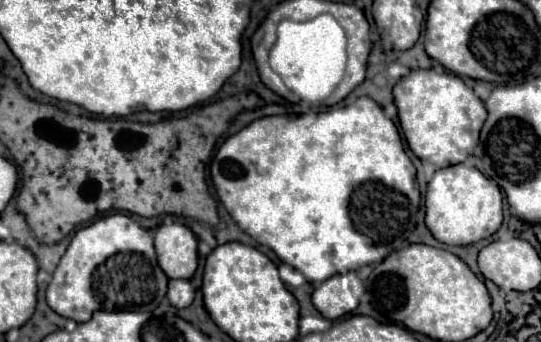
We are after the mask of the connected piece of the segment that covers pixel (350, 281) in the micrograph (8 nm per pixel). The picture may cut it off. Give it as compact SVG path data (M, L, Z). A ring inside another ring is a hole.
M356 272L333 275L313 291L313 305L323 317L335 321L357 309L364 289Z

